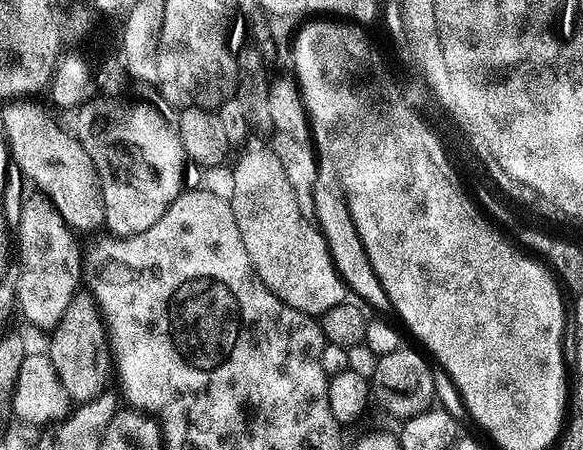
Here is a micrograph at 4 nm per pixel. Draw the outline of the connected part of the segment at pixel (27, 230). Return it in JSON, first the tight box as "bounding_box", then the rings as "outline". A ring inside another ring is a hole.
{"bounding_box":[17,211,83,332],"outline":[[[58,211],[47,214],[47,218],[35,214],[35,218],[27,218],[27,222],[17,222],[17,232],[17,258],[27,265],[24,280],[17,288],[19,310],[23,318],[27,317],[44,332],[50,332],[61,320],[65,308],[69,308],[69,300],[73,300],[80,289],[83,276],[81,250],[79,254],[76,235]]]}

